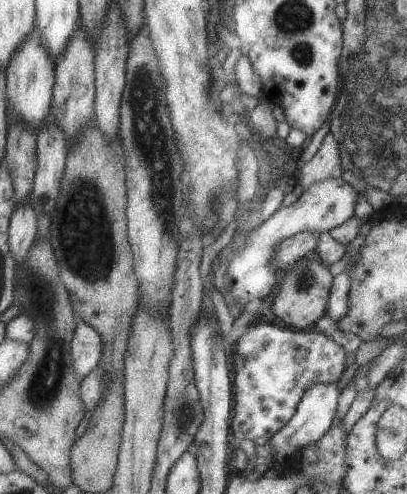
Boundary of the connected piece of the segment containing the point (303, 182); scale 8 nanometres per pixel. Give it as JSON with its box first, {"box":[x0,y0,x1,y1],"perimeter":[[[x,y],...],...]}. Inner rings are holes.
{"box":[297,132,340,190],"perimeter":[[[328,132],[310,161],[301,165],[297,190],[306,189],[308,185],[318,183],[328,177],[340,177],[340,171],[338,145],[332,133]]]}

